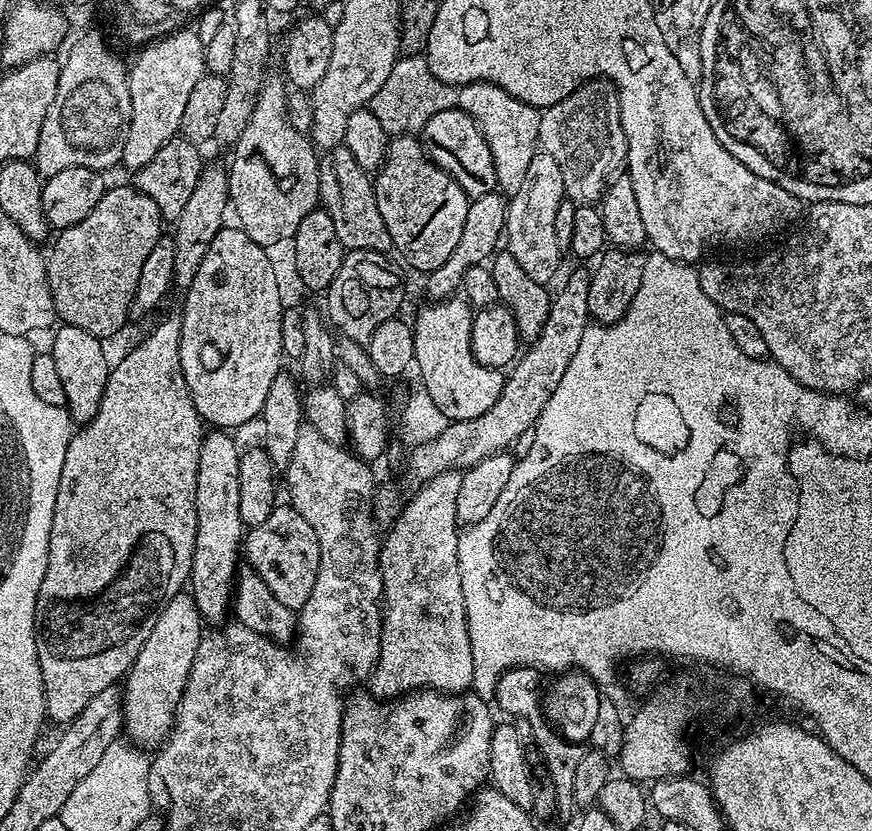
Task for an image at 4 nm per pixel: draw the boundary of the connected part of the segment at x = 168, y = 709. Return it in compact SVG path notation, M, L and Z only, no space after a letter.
M190 594L176 596L162 610L162 614L158 614L158 622L154 622L150 638L146 638L122 684L123 731L133 745L144 750L156 750L172 732L176 708L184 694L202 639L200 624L202 625L202 617Z

